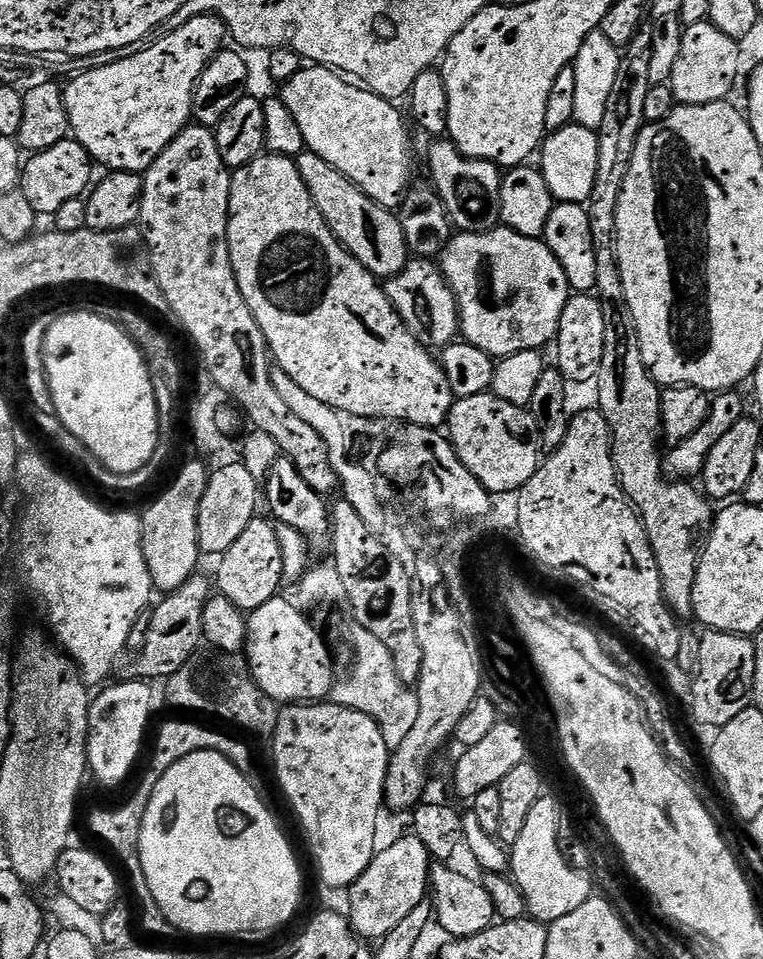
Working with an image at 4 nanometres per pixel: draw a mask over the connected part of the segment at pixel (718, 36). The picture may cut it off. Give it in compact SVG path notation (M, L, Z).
M708 20L687 25L682 34L682 51L678 62L674 62L670 81L677 105L727 101L740 76L740 48L734 38L722 34L722 30Z

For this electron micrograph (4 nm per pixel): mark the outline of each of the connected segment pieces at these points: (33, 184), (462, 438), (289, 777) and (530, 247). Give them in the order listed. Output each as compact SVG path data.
M69 138L58 142L58 146L50 146L50 150L29 155L23 161L18 188L35 212L41 217L52 218L66 202L83 197L93 187L92 168L91 154L75 138Z
M491 391L456 400L446 421L446 435L466 470L482 482L489 494L519 493L542 463L542 445L531 411L506 402Z
M331 702L286 704L280 708L278 726L270 737L270 744L280 788L308 835L308 844L320 871L319 883L349 889L377 854L376 827L380 824L380 807L383 809L386 804L384 787L390 751L377 722L356 709Z
M497 226L491 232L460 232L453 235L438 257L440 271L456 296L460 311L460 330L469 344L486 350L494 358L503 358L519 352L535 352L543 344L551 345L557 339L559 320L570 297L566 274L558 266L558 258L543 239L523 236L514 230Z

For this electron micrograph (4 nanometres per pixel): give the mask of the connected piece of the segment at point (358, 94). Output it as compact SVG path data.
M304 66L282 84L278 96L302 129L307 151L318 154L322 162L357 184L375 204L389 210L403 205L405 193L410 188L409 125L405 113L401 109L400 113L393 101L384 100L323 66Z

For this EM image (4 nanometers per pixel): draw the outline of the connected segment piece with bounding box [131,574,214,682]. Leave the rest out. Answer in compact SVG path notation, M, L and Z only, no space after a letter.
M193 574L177 592L167 593L160 605L152 608L153 617L146 630L145 646L135 653L131 675L145 682L163 682L198 651L202 644L202 610L213 595L214 584L201 574Z

